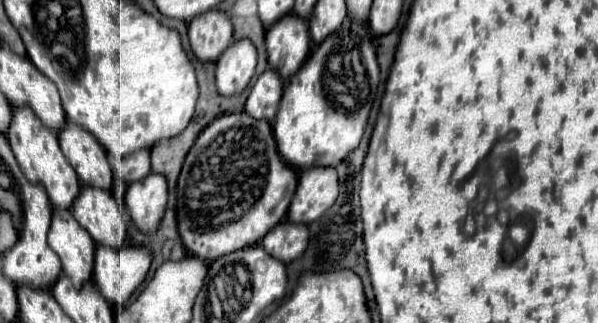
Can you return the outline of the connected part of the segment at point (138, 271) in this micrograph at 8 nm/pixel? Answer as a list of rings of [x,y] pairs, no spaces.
[[[99,245],[95,251],[93,281],[109,303],[123,305],[145,279],[151,259],[151,251],[143,245],[125,245],[121,249]]]

